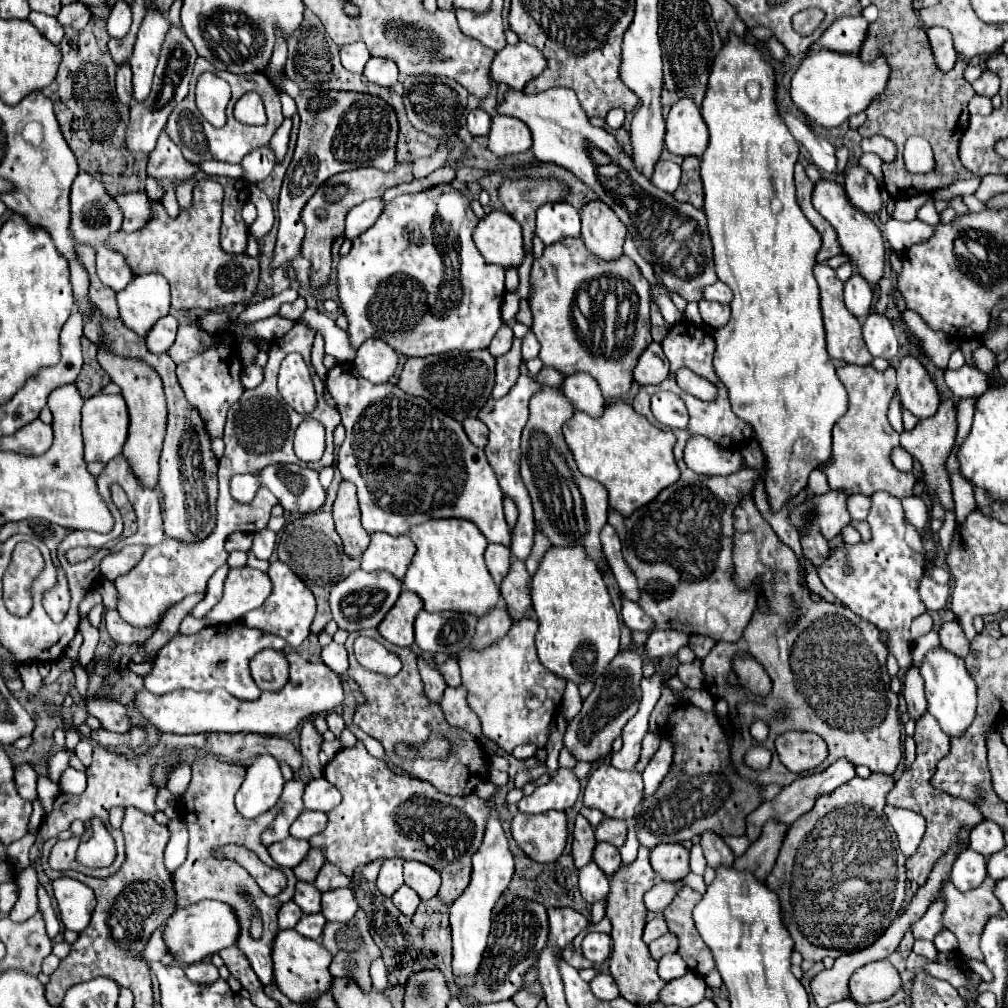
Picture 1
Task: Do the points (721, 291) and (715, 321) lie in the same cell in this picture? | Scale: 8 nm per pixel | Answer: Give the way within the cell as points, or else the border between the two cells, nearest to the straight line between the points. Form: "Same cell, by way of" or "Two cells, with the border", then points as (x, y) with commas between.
Two cells, with the border (704, 299), (711, 302), (730, 304)

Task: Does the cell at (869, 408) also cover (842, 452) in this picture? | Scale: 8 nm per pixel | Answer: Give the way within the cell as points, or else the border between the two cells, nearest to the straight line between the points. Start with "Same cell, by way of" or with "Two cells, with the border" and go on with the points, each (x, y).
Same cell, by way of (858, 432)

